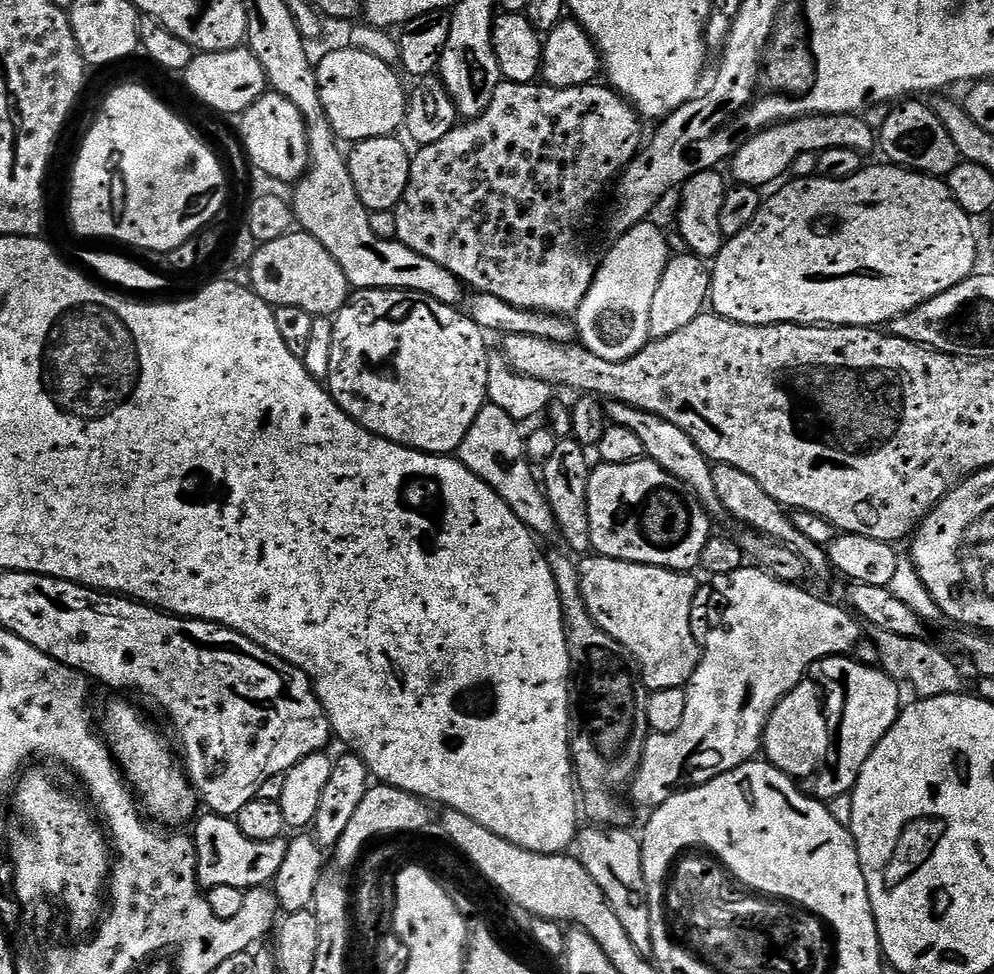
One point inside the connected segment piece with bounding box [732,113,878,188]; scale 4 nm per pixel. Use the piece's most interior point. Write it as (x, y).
(765, 157)

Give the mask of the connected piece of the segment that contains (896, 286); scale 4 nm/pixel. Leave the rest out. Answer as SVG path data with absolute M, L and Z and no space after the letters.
M891 162L876 164L873 168L861 167L858 174L845 180L823 178L796 178L781 192L761 203L758 214L742 234L725 239L724 247L711 261L712 291L710 308L715 315L739 324L807 324L809 326L843 326L846 328L874 328L888 326L894 318L922 306L930 298L958 286L976 268L976 232L972 229L973 217L966 215L962 206L950 194L943 179L926 176L923 172L911 172Z

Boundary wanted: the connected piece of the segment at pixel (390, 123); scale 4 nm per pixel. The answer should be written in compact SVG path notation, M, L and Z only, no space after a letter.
M339 46L319 60L315 69L317 88L324 107L323 119L328 119L328 128L341 141L382 138L399 133L405 127L410 96L407 91L404 93L401 73L395 67L382 62L374 54L351 46Z

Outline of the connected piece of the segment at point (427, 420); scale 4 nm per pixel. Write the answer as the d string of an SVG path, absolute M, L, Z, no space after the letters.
M365 288L357 291L332 320L333 348L326 387L334 402L351 420L356 420L366 431L381 436L384 440L400 444L403 448L412 448L416 452L427 452L433 456L455 453L460 447L462 438L466 438L466 430L474 426L474 418L478 418L478 410L482 410L488 400L487 360L490 351L489 345L484 345L485 333L468 314L460 311L459 307L443 304L421 292L403 292L397 288Z

